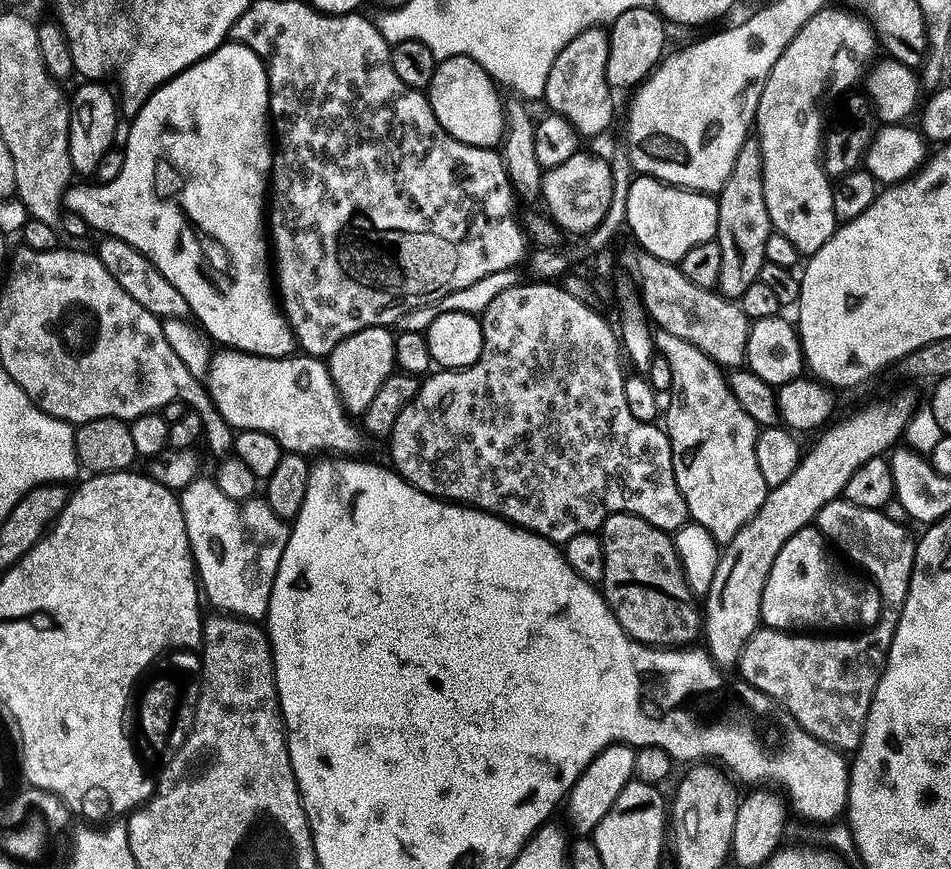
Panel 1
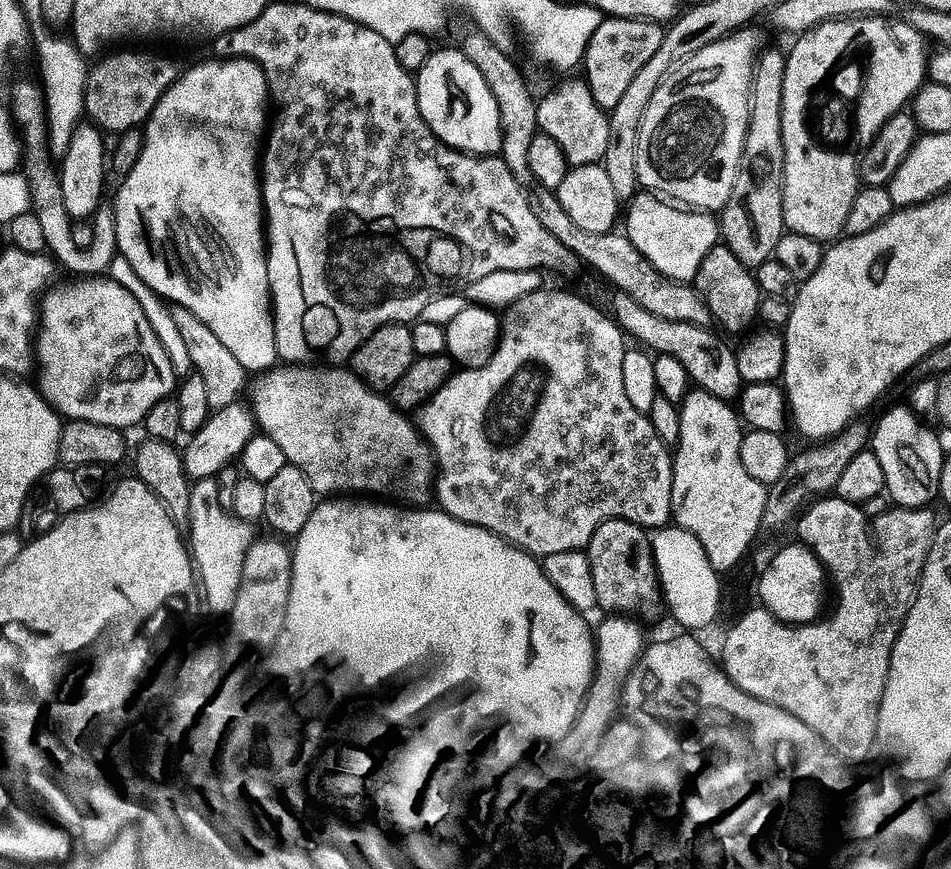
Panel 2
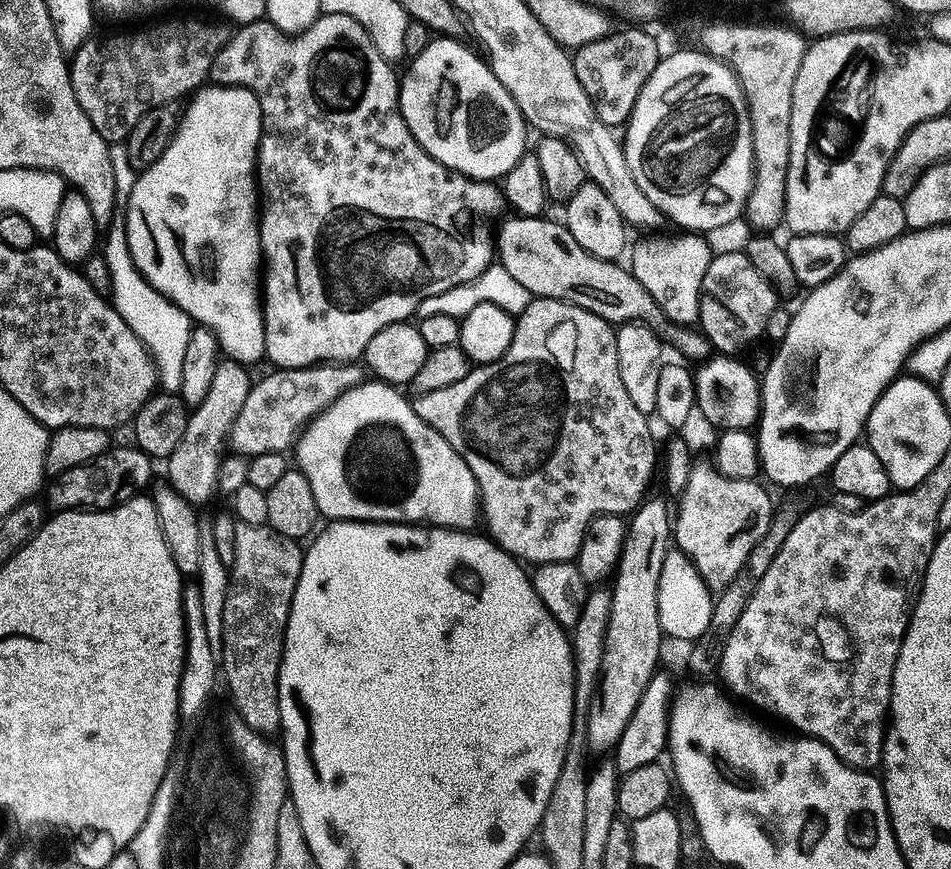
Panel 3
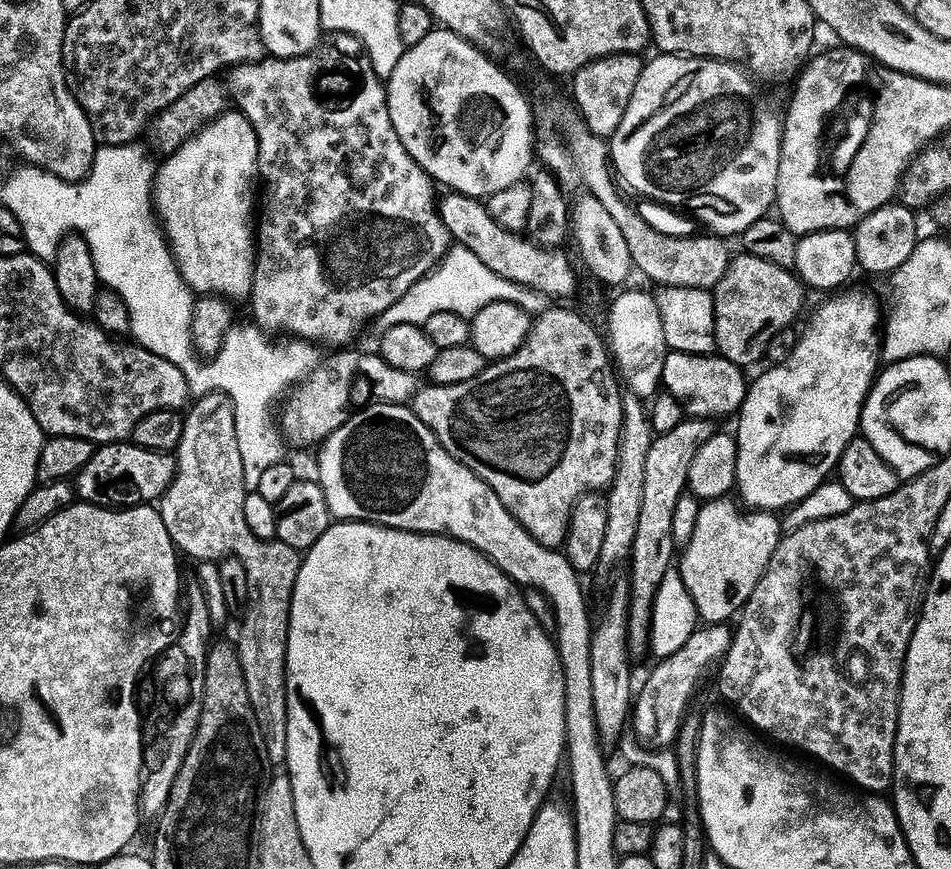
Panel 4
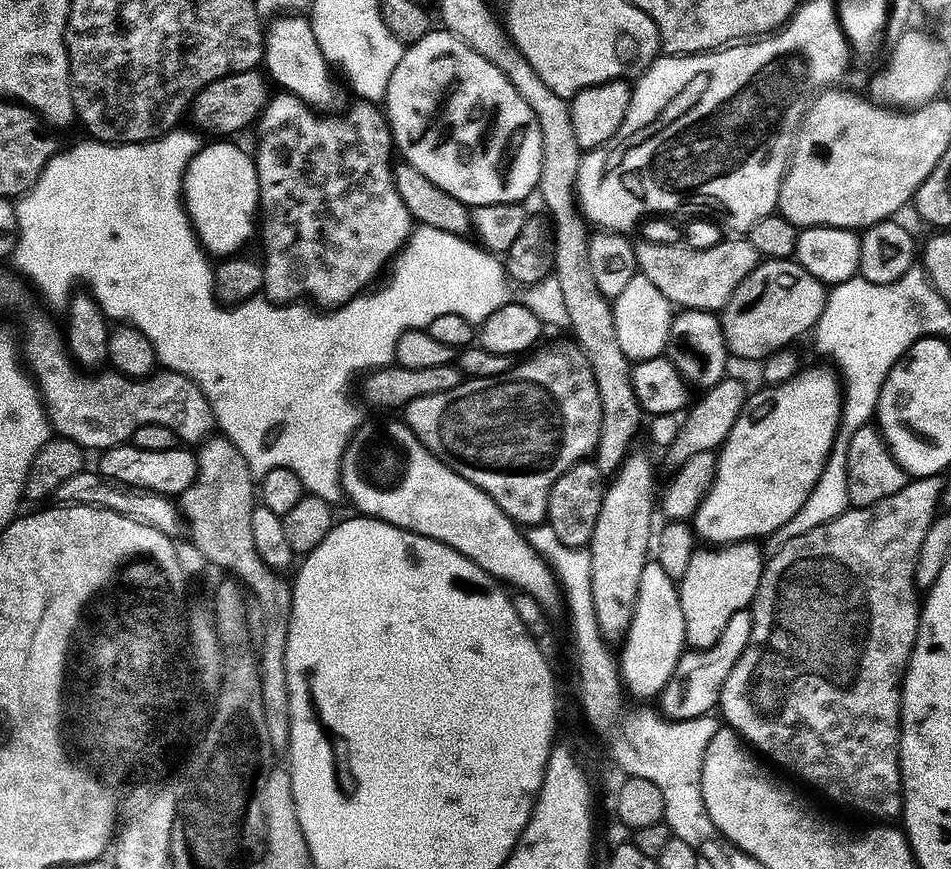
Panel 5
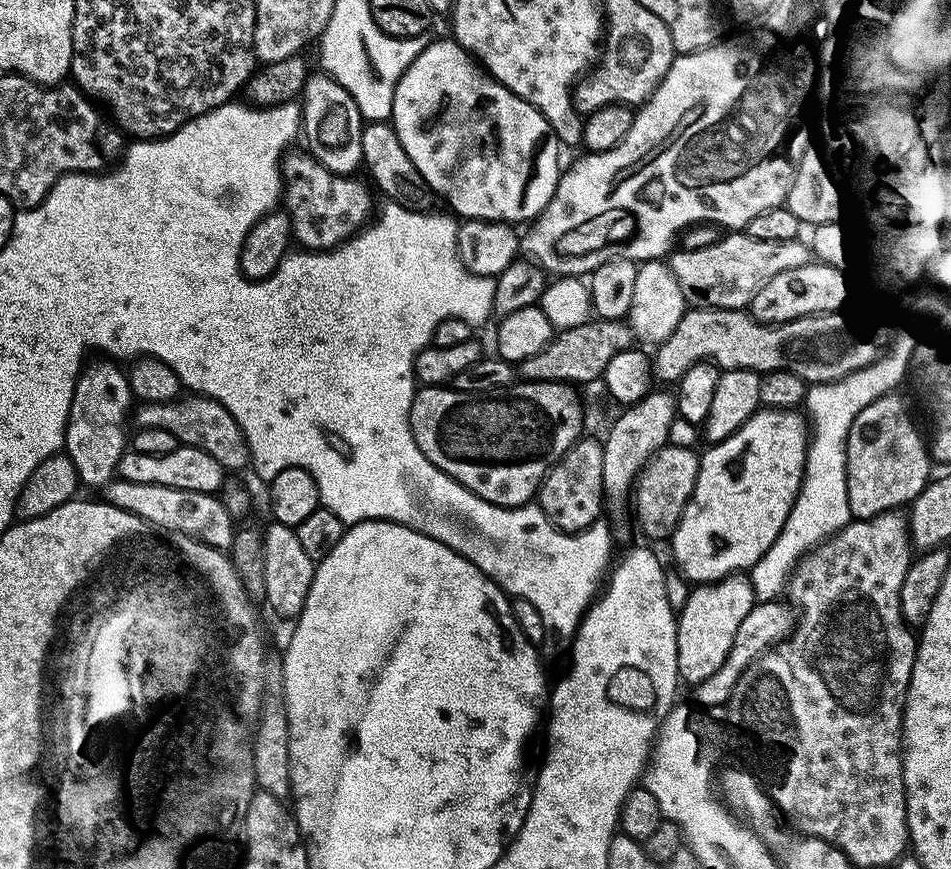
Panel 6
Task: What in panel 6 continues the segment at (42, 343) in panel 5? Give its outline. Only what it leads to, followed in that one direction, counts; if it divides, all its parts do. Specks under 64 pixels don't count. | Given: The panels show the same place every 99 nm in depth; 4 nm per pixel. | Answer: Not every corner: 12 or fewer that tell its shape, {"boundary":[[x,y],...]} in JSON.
{"boundary":[[188,394],[135,409],[140,428],[206,450],[229,473],[249,467],[248,439],[217,400]]}

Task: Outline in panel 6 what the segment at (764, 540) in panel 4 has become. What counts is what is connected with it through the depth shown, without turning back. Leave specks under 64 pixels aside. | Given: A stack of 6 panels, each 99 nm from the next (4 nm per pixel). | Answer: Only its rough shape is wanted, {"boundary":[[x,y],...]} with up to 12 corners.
{"boundary":[[747,575],[691,589],[678,613],[685,685],[714,678],[758,601]]}

